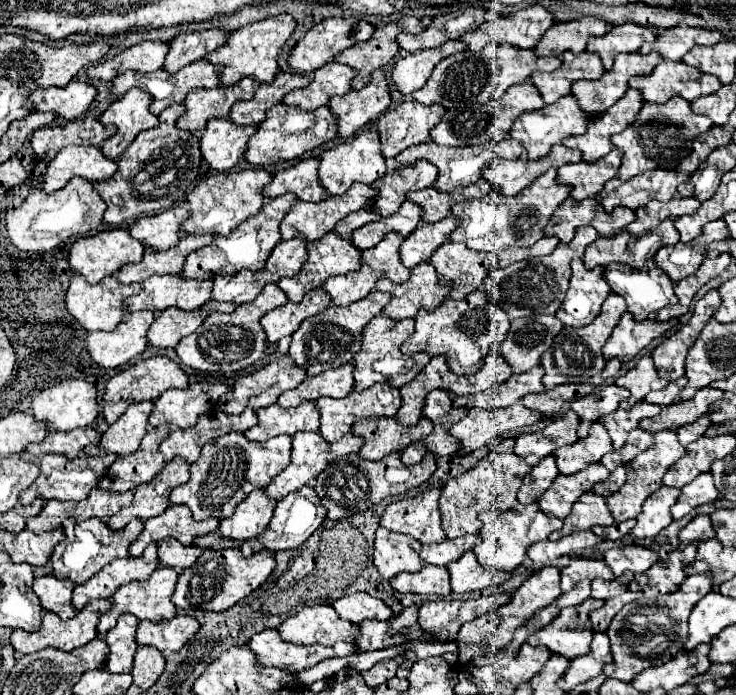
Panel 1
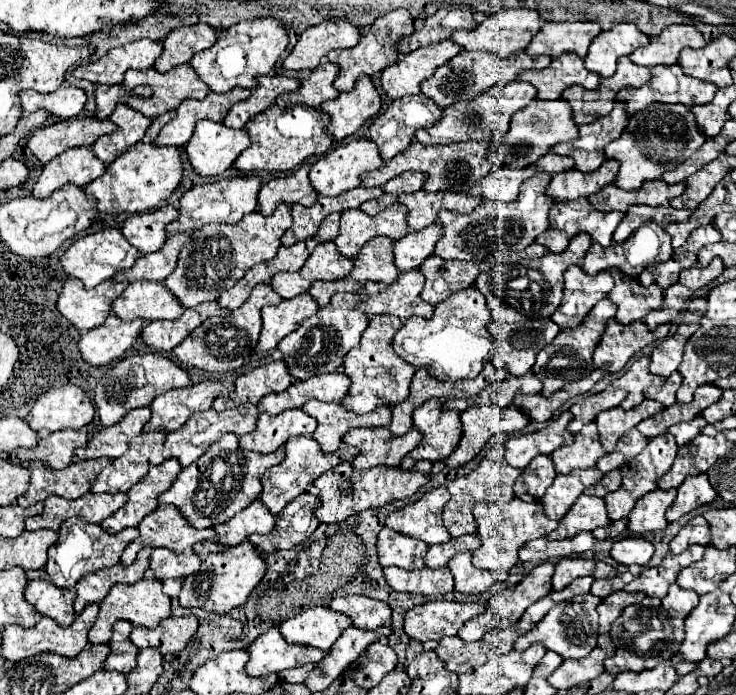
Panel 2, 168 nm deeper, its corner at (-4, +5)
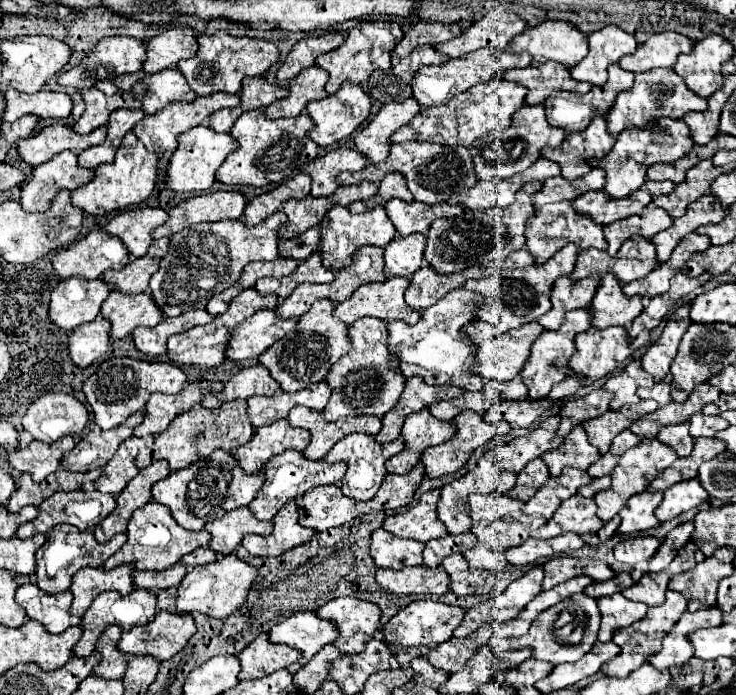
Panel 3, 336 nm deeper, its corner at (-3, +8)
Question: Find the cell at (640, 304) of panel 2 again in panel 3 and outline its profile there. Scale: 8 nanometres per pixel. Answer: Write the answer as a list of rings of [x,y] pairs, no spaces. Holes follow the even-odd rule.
[[[606,273],[600,277],[600,285],[588,309],[592,313],[592,327],[606,329],[612,325],[630,325],[642,313],[644,305],[642,297],[624,297],[620,283],[614,275]]]

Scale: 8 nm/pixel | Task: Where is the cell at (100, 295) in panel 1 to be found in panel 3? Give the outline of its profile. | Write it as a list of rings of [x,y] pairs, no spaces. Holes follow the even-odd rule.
[[[64,279],[50,295],[50,321],[64,331],[72,331],[84,323],[90,323],[100,313],[100,305],[110,295],[110,291],[114,291],[114,287],[102,283],[102,279]]]

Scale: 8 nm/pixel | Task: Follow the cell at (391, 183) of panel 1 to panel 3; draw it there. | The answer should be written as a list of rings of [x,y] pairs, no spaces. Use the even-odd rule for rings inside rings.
[[[398,173],[386,175],[382,179],[382,183],[378,185],[378,193],[372,199],[368,199],[368,201],[356,201],[348,209],[350,209],[350,213],[364,213],[366,209],[372,209],[376,205],[384,205],[386,201],[390,201],[394,197],[402,199],[406,203],[414,201],[412,195],[410,195],[410,189],[406,187],[406,179],[402,179],[402,175],[398,175]]]

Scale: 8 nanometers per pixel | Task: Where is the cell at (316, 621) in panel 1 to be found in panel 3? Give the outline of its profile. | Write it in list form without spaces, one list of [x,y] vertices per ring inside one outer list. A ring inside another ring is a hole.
[[[294,613],[292,617],[274,625],[268,639],[270,643],[284,643],[298,649],[302,657],[310,661],[326,643],[334,641],[334,635],[338,635],[334,625],[318,619],[316,613]]]

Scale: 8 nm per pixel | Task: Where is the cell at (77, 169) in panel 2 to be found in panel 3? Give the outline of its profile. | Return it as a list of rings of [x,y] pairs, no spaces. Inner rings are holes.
[[[62,151],[62,155],[32,171],[32,179],[22,187],[22,209],[28,213],[46,211],[60,189],[74,191],[90,183],[92,175],[94,171],[78,167],[78,155],[74,151]]]

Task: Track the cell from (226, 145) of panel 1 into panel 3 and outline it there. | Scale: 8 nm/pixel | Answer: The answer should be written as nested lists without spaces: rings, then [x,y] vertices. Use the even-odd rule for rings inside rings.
[[[198,125],[186,133],[178,135],[178,147],[172,153],[166,167],[166,189],[176,193],[192,193],[206,191],[214,183],[216,169],[224,163],[224,159],[236,151],[236,141],[228,133],[216,133],[208,125]]]

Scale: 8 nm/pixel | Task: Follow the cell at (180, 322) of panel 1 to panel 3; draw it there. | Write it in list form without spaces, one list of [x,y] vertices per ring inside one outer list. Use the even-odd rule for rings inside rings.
[[[188,311],[182,313],[178,317],[170,317],[170,319],[162,319],[156,327],[140,327],[132,333],[132,339],[138,347],[138,351],[146,353],[146,355],[164,355],[166,353],[166,341],[170,335],[188,331],[196,325],[206,325],[210,323],[214,317],[208,315],[208,311]]]

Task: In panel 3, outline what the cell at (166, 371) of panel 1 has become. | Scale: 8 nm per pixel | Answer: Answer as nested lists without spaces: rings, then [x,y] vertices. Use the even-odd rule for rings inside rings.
[[[110,357],[104,359],[96,371],[84,383],[84,395],[88,405],[94,411],[94,423],[102,429],[114,429],[124,423],[132,413],[144,411],[150,393],[178,393],[186,383],[186,375],[182,369],[170,363],[148,363],[128,357]]]

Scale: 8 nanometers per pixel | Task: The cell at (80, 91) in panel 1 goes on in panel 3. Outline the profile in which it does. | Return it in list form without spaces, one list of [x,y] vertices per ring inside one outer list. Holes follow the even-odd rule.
[[[6,91],[6,107],[2,113],[2,123],[14,123],[24,115],[36,115],[40,119],[64,119],[72,111],[72,99],[64,93],[38,91],[38,93],[20,93]]]

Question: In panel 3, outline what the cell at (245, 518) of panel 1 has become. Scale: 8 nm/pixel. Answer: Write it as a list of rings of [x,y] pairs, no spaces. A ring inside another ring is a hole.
[[[238,507],[224,517],[206,523],[204,529],[212,535],[208,547],[220,555],[230,555],[240,545],[244,535],[270,535],[272,521],[258,521],[248,507]]]

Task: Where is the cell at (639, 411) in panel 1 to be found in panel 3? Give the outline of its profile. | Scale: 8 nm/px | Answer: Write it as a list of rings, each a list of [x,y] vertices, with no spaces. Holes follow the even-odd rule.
[[[608,411],[598,419],[588,419],[586,423],[582,423],[582,427],[588,435],[588,441],[604,455],[612,439],[630,427],[630,419],[622,411]]]

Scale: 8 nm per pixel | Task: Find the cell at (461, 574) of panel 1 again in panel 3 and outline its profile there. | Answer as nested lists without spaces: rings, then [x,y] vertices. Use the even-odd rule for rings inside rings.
[[[460,553],[448,555],[442,561],[444,571],[450,575],[450,591],[454,595],[488,595],[496,583],[496,575],[484,569],[472,569]]]

